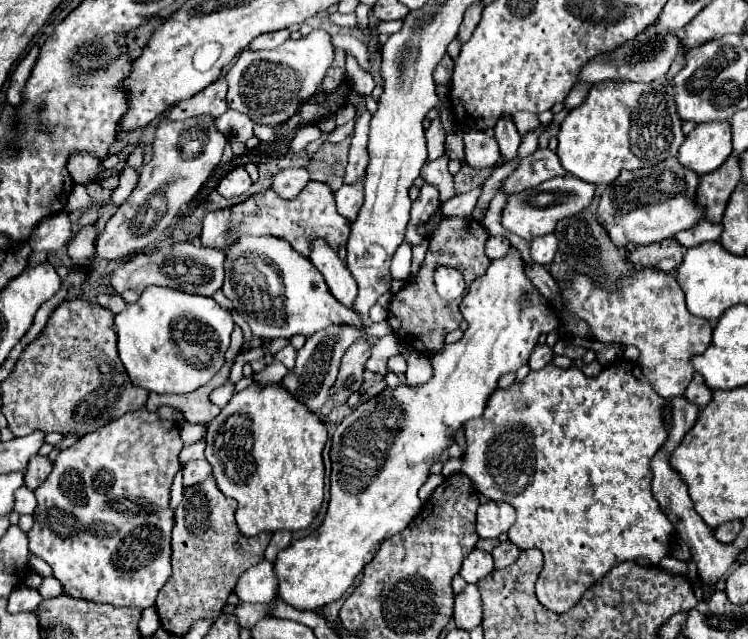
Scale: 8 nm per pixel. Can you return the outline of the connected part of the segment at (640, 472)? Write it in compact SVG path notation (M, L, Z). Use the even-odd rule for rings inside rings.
M627 360L627 370L621 364L611 364L611 366L603 368L601 374L595 376L595 378L585 376L575 366L569 368L569 370L563 370L563 368L557 368L555 364L547 364L545 368L541 368L537 372L531 370L523 380L515 380L507 390L497 388L497 392L493 392L489 396L489 402L485 406L483 416L463 424L467 450L463 454L461 472L471 478L473 486L479 494L487 496L489 500L507 502L515 508L517 520L509 528L507 536L517 548L521 548L521 550L539 548L543 552L545 564L543 564L543 570L541 570L541 574L535 582L535 594L537 594L537 600L547 610L557 612L557 614L567 612L569 608L573 608L573 604L577 604L577 600L583 596L585 590L589 590L597 580L601 580L601 576L605 576L605 572L609 572L619 562L645 558L651 564L659 564L661 558L669 556L669 546L671 546L669 542L671 542L671 536L673 536L673 524L669 524L669 520L661 514L661 508L659 508L659 504L653 498L651 488L649 488L649 478L651 478L649 460L653 458L653 452L657 452L657 448L661 448L661 444L665 442L665 422L663 422L663 404L665 402L667 400L657 396L651 382L643 376L641 368L635 362L629 362L629 360Z

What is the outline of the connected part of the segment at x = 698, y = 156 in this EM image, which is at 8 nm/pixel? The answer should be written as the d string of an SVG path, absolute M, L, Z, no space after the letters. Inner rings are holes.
M713 120L699 124L685 136L679 148L679 162L703 176L717 170L731 152L731 124L727 120Z

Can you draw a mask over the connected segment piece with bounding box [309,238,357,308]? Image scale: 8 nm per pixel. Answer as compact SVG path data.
M313 240L309 260L315 264L315 268L323 274L331 294L345 306L351 308L355 296L357 296L357 284L351 276L351 272L345 268L343 260L333 252L333 248L325 240Z

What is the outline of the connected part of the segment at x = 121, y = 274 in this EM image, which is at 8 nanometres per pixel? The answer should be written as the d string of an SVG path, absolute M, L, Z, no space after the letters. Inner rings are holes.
M191 242L183 244L173 244L165 250L155 250L155 252L143 252L133 256L131 260L119 264L111 278L109 284L113 292L117 292L127 304L137 302L141 292L147 286L165 286L165 288L175 288L187 294L201 294L201 296L213 296L223 284L223 252L215 248L205 248L205 246L193 246Z

